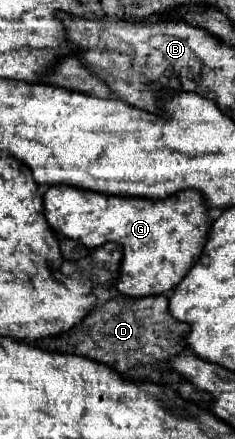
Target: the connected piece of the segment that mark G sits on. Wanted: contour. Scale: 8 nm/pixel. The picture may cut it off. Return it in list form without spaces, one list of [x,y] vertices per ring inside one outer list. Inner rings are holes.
[[[52,186],[44,194],[44,216],[54,232],[78,240],[86,248],[98,248],[106,242],[120,244],[124,256],[116,286],[122,294],[136,298],[172,290],[200,256],[210,226],[204,200],[194,190],[184,190],[164,200],[146,200],[110,198],[108,194],[74,190],[70,186]]]

